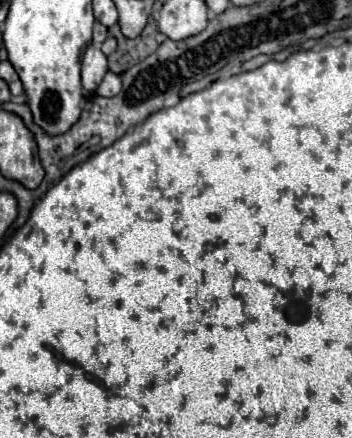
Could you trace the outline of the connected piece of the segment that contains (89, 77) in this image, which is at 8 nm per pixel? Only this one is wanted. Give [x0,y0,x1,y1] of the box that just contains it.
[81,46,107,94]

